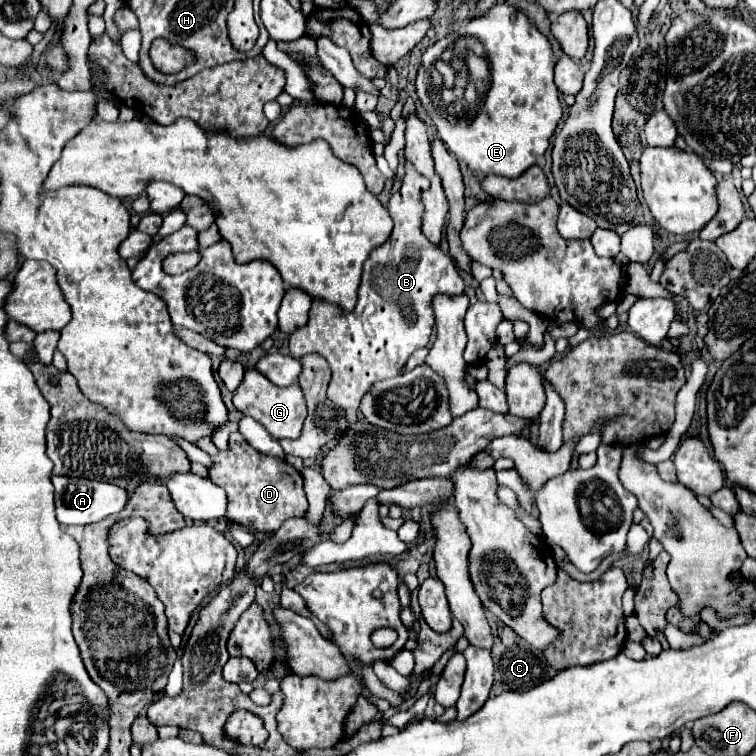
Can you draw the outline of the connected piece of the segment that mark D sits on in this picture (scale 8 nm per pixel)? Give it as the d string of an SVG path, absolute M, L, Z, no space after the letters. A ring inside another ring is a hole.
M236 431L230 433L228 449L220 451L210 437L202 437L196 445L212 457L212 465L208 467L208 477L212 483L222 487L228 497L226 519L238 523L252 533L274 533L278 527L290 517L302 517L308 509L308 501L304 495L302 475L288 465L284 459L260 453L252 449L244 437Z

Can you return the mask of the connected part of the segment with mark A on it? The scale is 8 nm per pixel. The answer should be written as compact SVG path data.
M52 477L54 483L54 501L56 501L56 517L60 525L86 525L102 521L108 515L120 513L128 503L128 491L104 483L104 481L90 481L90 479L72 479L72 477Z

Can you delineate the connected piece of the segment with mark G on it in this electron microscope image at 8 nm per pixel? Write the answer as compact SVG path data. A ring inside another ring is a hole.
M248 369L244 373L244 379L242 379L238 391L234 391L232 403L242 415L256 419L274 439L282 439L282 437L296 439L302 433L302 425L306 419L306 401L304 401L302 387L298 387L298 383L288 385L288 387L278 387L278 385L270 383L256 369Z

